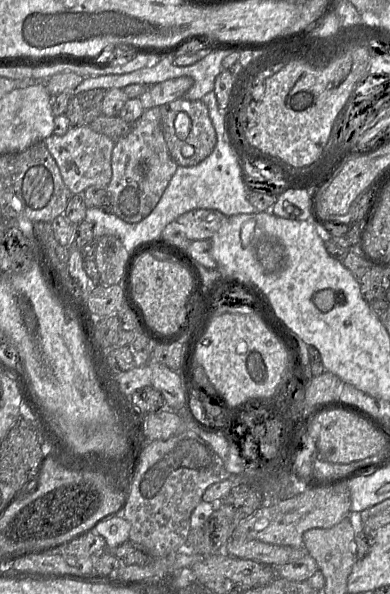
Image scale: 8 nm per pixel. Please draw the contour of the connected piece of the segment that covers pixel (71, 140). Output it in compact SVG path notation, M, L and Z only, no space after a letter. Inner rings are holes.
M83 125L71 126L62 136L52 134L45 143L72 194L83 193L90 186L107 188L112 178L111 157L115 144L111 138L96 132L90 125Z

